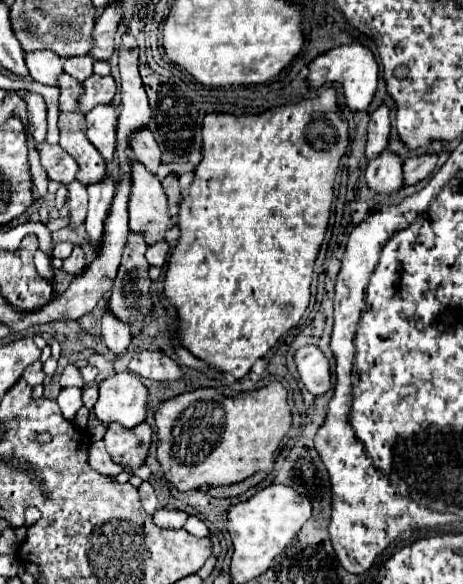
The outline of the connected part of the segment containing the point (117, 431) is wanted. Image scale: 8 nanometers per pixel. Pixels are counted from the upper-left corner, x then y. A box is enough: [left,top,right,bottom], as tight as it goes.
[104,422,152,470]

